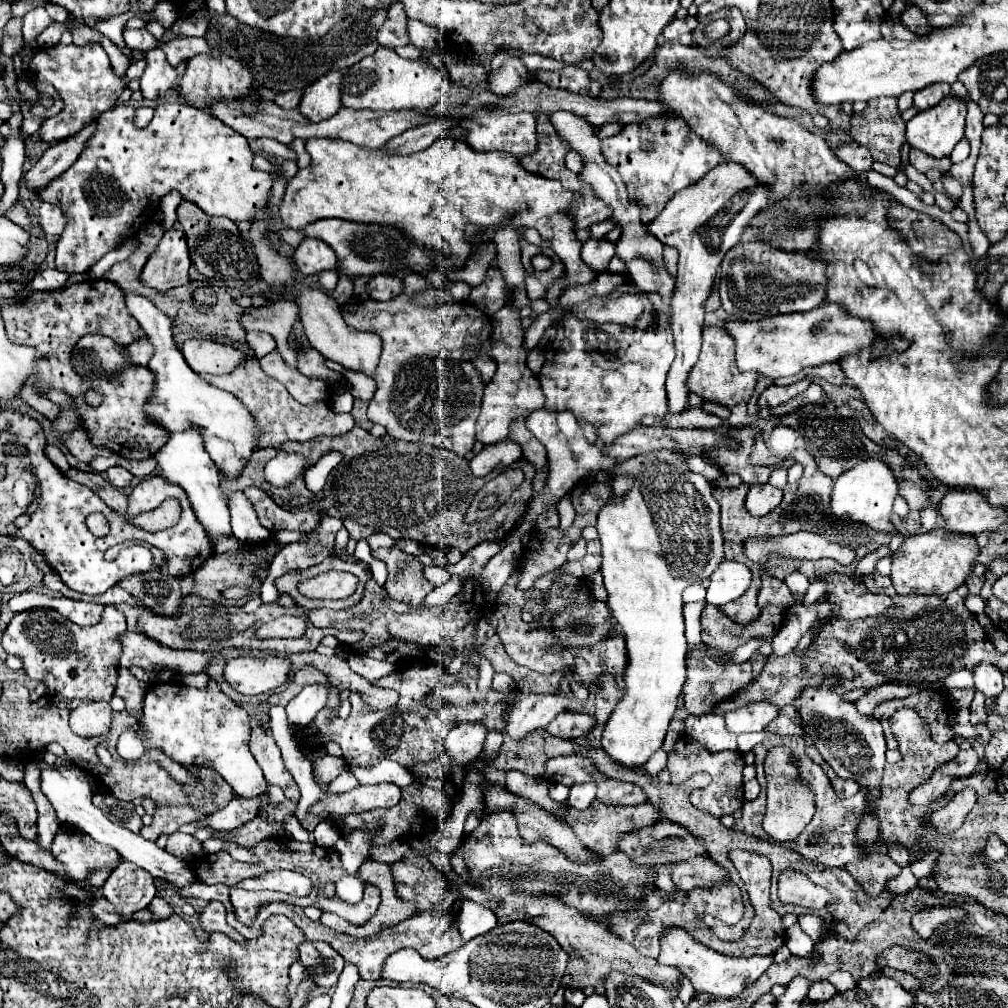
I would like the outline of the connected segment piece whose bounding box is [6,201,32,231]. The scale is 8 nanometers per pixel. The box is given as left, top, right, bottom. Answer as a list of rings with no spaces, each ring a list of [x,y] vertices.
[[[16,201],[16,205],[14,205],[12,209],[8,209],[8,211],[6,211],[6,217],[8,217],[10,221],[14,221],[16,225],[20,225],[22,229],[26,229],[26,231],[30,231],[30,227],[32,227],[32,221],[30,221],[28,209],[26,209],[26,207],[22,207],[22,205],[20,205],[20,201]]]

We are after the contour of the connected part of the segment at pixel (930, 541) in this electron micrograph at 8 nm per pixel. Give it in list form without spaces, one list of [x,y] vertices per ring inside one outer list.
[[[934,529],[924,535],[910,535],[892,555],[892,583],[898,595],[942,595],[958,589],[974,565],[978,545],[972,535],[958,535],[946,529]]]

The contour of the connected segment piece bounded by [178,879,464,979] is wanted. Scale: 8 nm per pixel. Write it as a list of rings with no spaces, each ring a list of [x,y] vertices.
[[[196,879],[190,887],[178,889],[178,891],[180,891],[182,897],[200,897],[200,899],[204,899],[204,901],[210,901],[210,899],[220,901],[220,895],[226,895],[226,897],[228,897],[228,921],[230,921],[230,925],[242,927],[242,929],[244,929],[242,935],[244,935],[246,939],[256,939],[258,935],[262,935],[262,925],[264,925],[264,921],[270,919],[270,917],[276,915],[276,913],[282,913],[282,915],[286,915],[288,919],[292,919],[292,923],[294,923],[298,929],[304,931],[306,941],[324,941],[324,943],[328,943],[332,949],[336,949],[348,963],[356,963],[356,967],[360,969],[362,979],[380,979],[380,971],[382,971],[384,959],[386,959],[388,955],[392,955],[394,951],[398,951],[398,949],[414,947],[424,959],[440,959],[440,957],[444,957],[444,955],[448,955],[448,953],[460,949],[462,943],[464,943],[462,937],[460,937],[460,933],[458,933],[458,929],[456,929],[454,925],[446,925],[446,927],[444,927],[444,925],[438,921],[438,915],[442,913],[444,905],[450,905],[446,899],[442,899],[432,911],[424,911],[422,915],[416,915],[414,919],[406,919],[406,921],[394,925],[390,931],[382,931],[382,933],[378,933],[378,935],[374,935],[374,937],[370,937],[370,939],[356,939],[356,937],[350,937],[350,935],[342,935],[342,933],[330,931],[328,927],[322,927],[320,921],[310,921],[310,919],[304,915],[302,907],[288,905],[288,903],[272,903],[272,905],[264,907],[264,909],[260,911],[260,915],[256,917],[256,923],[254,923],[252,927],[246,927],[246,925],[242,925],[240,921],[236,921],[236,917],[234,917],[228,885],[212,885],[212,887],[210,887],[210,885],[206,885],[206,883],[202,883],[200,879]]]

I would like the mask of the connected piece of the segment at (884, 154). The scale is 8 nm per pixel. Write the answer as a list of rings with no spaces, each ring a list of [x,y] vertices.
[[[882,97],[882,99],[872,99],[862,113],[852,117],[850,135],[858,145],[868,147],[876,161],[897,167],[900,165],[900,147],[906,141],[904,127],[906,127],[906,123],[902,121],[902,117],[898,113],[898,99]]]

